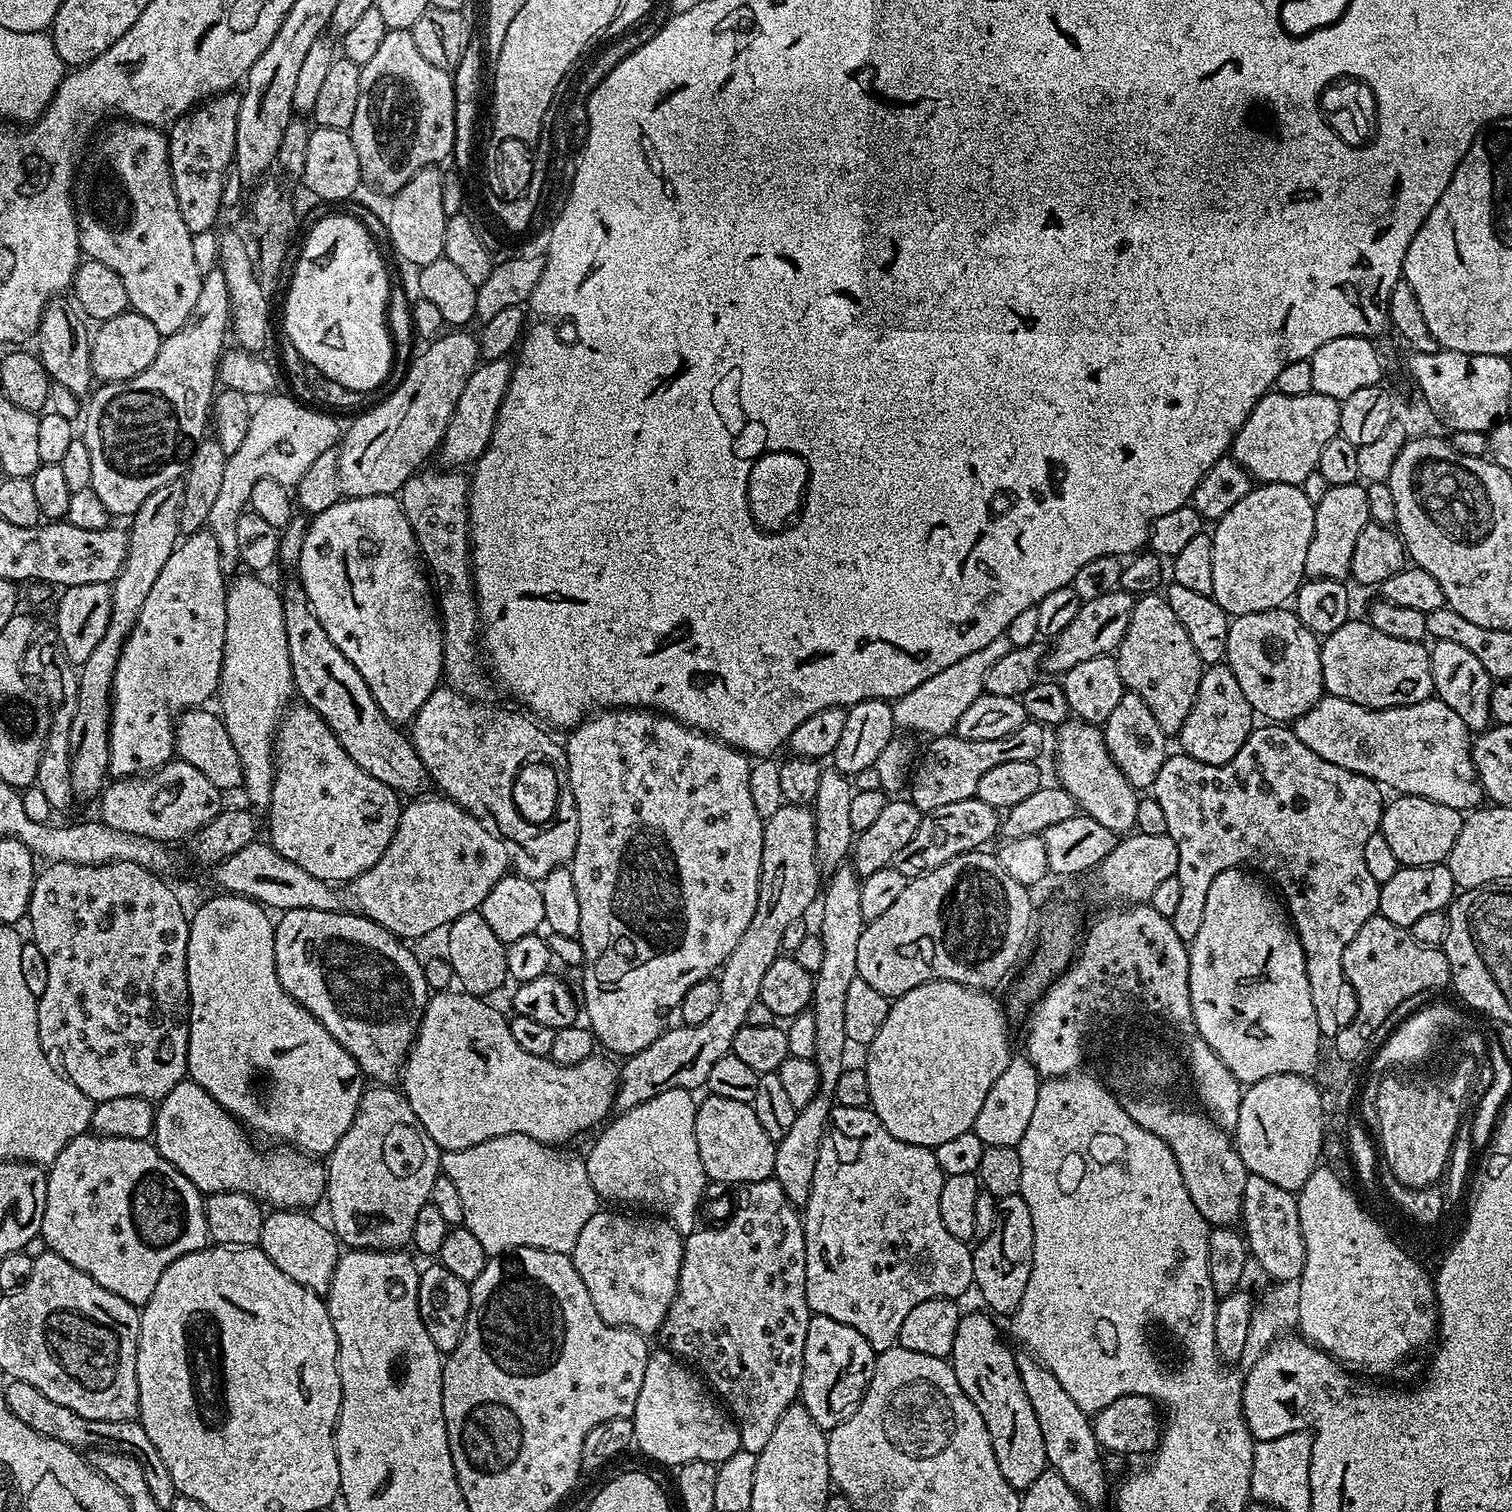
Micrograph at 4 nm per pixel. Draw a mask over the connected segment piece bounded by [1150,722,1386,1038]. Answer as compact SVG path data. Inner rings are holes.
M1268 722L1263 726L1265 728L1253 727L1242 746L1242 750L1238 750L1238 754L1234 754L1234 758L1230 762L1203 764L1195 760L1193 756L1172 754L1165 760L1162 770L1158 770L1158 778L1152 783L1150 792L1151 795L1156 797L1158 806L1162 806L1162 814L1166 814L1168 836L1174 838L1174 842L1178 846L1178 870L1175 876L1178 878L1178 886L1181 888L1181 892L1178 910L1174 910L1170 919L1178 936L1185 942L1190 942L1198 934L1198 926L1202 926L1202 914L1206 910L1206 890L1210 890L1210 882L1214 882L1214 878L1222 870L1247 866L1249 869L1263 874L1278 889L1279 895L1286 905L1290 923L1304 951L1306 978L1310 978L1310 998L1314 1001L1314 1014L1318 1018L1321 1037L1335 1038L1342 1029L1350 1026L1350 1022L1354 1022L1358 1010L1358 998L1354 994L1354 986L1350 986L1350 982L1342 970L1342 954L1348 943L1354 938L1354 934L1358 934L1361 926L1372 916L1377 915L1380 906L1380 884L1374 878L1374 874L1370 874L1370 869L1366 866L1366 842L1372 836L1377 835L1380 819L1384 813L1386 796L1380 793L1383 792L1381 785L1377 784L1371 777L1335 765L1334 762L1327 761L1326 758L1316 754L1314 750L1310 750L1310 746L1303 744L1294 735L1291 727L1281 726L1276 722Z

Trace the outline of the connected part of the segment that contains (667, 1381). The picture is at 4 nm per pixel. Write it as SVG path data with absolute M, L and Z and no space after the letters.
M653 1351L648 1357L646 1378L642 1378L642 1390L638 1390L638 1402L630 1418L635 1447L640 1447L650 1459L657 1460L660 1464L672 1464L671 1466L695 1460L717 1465L730 1458L730 1454L741 1451L736 1421L718 1403L709 1385L687 1363L681 1362L671 1352L659 1351Z

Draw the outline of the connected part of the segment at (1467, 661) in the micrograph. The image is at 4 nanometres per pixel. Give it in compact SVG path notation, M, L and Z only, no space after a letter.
M1432 640L1428 648L1428 657L1432 686L1439 700L1446 702L1446 706L1450 706L1450 710L1454 710L1454 714L1458 714L1458 718L1462 718L1462 722L1470 730L1489 727L1492 720L1490 694L1494 678L1486 670L1486 666L1482 666L1482 662L1478 662L1478 658L1474 658L1474 654L1466 650L1466 646L1449 640Z

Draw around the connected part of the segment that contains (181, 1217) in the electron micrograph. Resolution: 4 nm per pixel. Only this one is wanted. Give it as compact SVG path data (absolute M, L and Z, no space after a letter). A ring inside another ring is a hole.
M95 1134L76 1136L50 1161L50 1167L47 1169L46 1175L48 1177L46 1206L44 1207L42 1226L40 1227L40 1236L42 1240L48 1243L45 1245L51 1251L57 1252L62 1258L66 1258L66 1262L70 1262L78 1270L90 1274L90 1278L94 1278L94 1282L98 1282L106 1290L126 1298L126 1302L137 1306L144 1305L150 1298L150 1294L154 1294L154 1286L158 1286L158 1278L162 1278L162 1270L166 1270L166 1266L170 1266L170 1262L174 1262L182 1254L198 1250L209 1243L208 1223L204 1213L205 1197L202 1195L201 1189L196 1188L194 1182L190 1182L190 1178L186 1178L186 1174L179 1172L156 1149L155 1143L148 1140L135 1140L134 1138L122 1138L121 1136L97 1136Z

